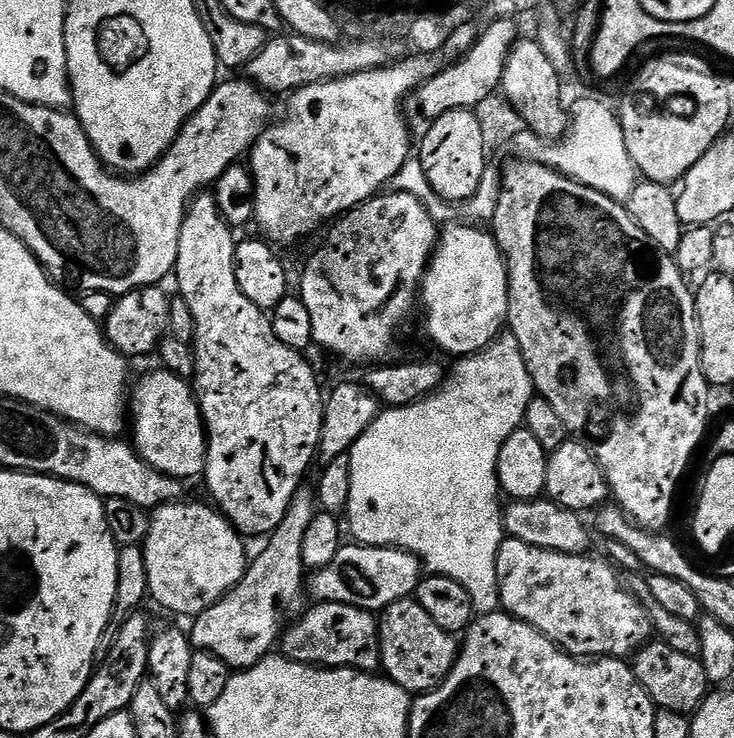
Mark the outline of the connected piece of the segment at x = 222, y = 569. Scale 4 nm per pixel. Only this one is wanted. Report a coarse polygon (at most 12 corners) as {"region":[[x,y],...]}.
{"region":[[215,507],[155,509],[149,597],[195,618],[243,578],[241,533]]}

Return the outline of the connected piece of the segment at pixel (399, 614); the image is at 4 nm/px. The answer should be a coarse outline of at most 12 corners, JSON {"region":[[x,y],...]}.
{"region":[[414,598],[379,613],[380,668],[410,694],[434,690],[458,640]]}

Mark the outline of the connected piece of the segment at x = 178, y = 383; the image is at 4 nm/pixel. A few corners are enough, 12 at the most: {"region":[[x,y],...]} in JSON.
{"region":[[148,372],[130,392],[131,443],[185,482],[204,470],[193,385]]}

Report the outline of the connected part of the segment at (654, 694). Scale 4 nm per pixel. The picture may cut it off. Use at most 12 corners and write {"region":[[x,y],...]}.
{"region":[[659,638],[630,667],[657,709],[695,713],[710,691],[699,656]]}

